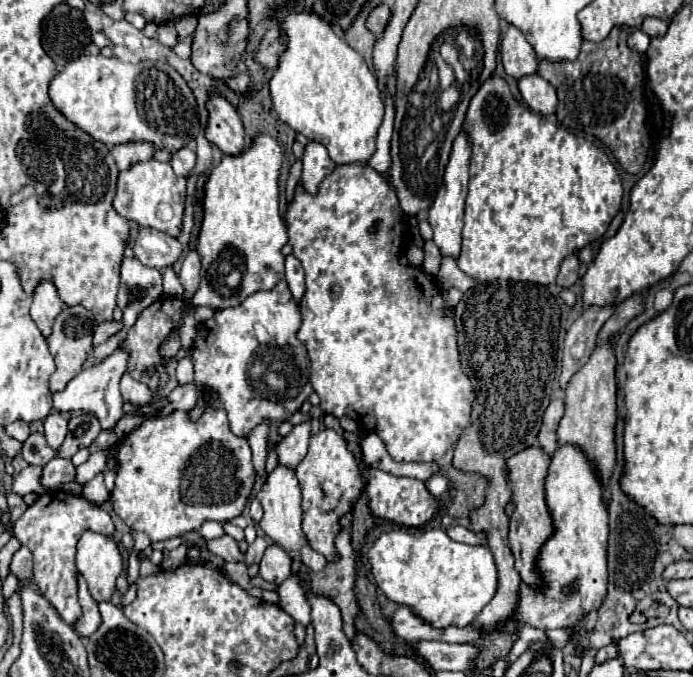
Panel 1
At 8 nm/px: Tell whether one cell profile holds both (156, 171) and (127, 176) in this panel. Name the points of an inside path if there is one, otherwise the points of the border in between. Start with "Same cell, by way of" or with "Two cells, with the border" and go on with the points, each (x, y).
Same cell, by way of (155, 179)

